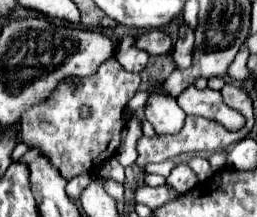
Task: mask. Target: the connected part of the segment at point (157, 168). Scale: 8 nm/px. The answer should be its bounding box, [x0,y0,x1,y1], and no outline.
[144,160,175,178]

